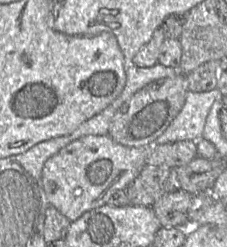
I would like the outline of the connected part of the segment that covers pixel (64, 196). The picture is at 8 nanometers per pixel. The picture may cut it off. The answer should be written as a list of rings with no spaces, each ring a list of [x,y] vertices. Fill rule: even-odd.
[[[86,135],[50,157],[42,170],[49,206],[74,222],[84,213],[107,205],[114,193],[126,190],[147,165],[148,148],[121,145],[108,135]]]

